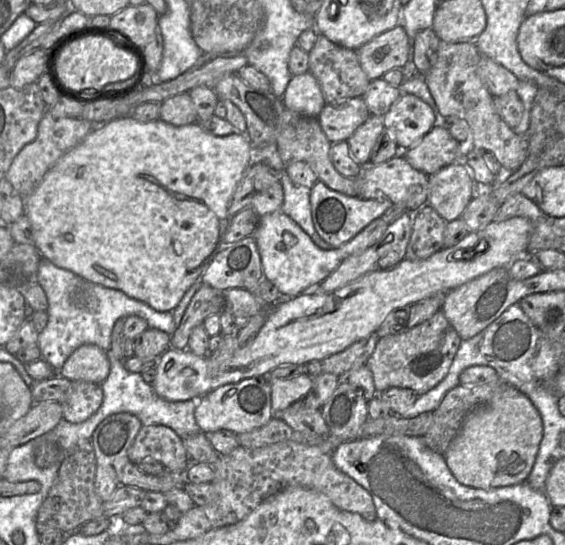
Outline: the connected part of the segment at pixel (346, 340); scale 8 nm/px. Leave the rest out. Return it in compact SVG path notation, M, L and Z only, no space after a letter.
M521 217L505 221L492 221L485 227L469 232L460 242L442 248L427 259L403 259L390 269L380 269L364 274L352 283L330 293L322 293L319 286L308 289L303 294L279 300L270 310L266 322L257 337L248 345L240 347L230 360L223 364L213 363L208 356L197 356L188 349L167 349L156 366L156 378L151 384L156 394L172 402L198 400L214 389L229 383L251 377L267 376L273 369L286 364L317 363L340 353L350 345L375 333L393 310L428 298L438 292L448 292L454 288L498 267L508 267L514 261L527 258L532 226Z

